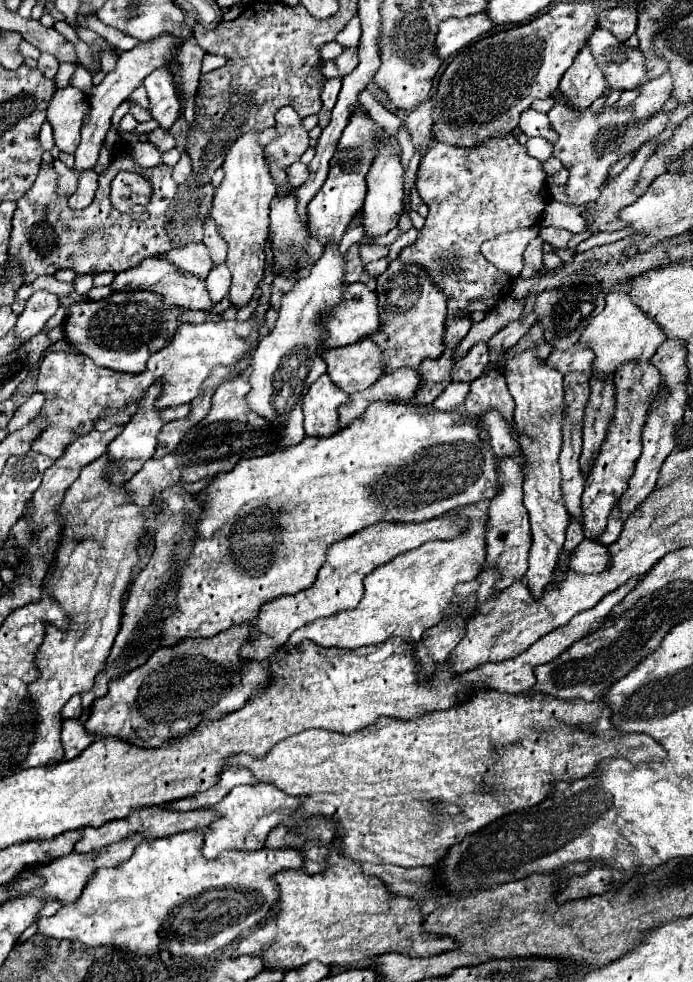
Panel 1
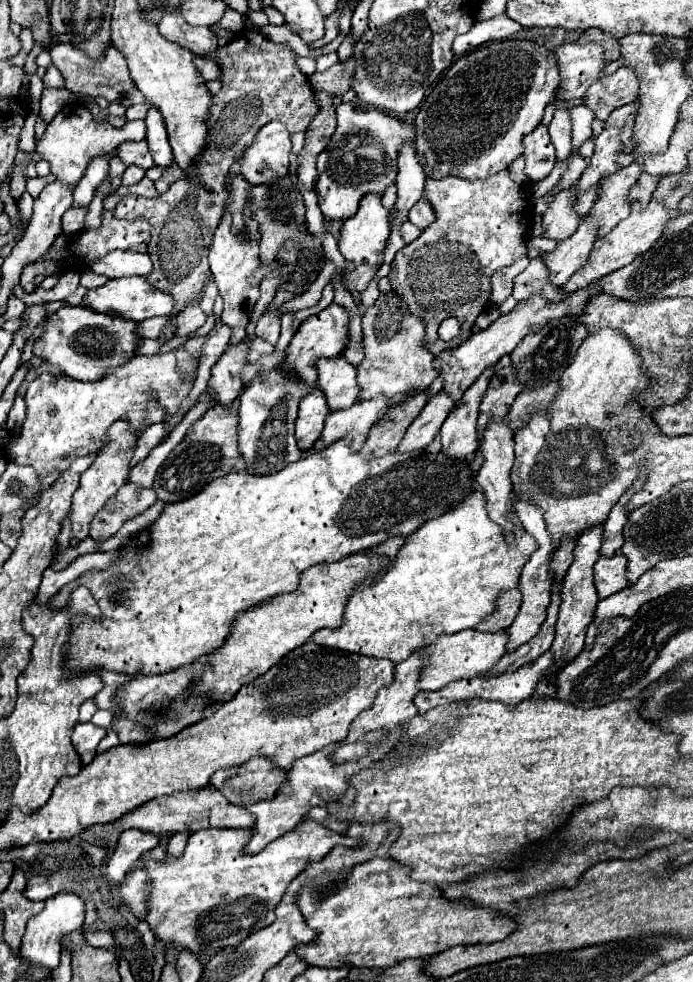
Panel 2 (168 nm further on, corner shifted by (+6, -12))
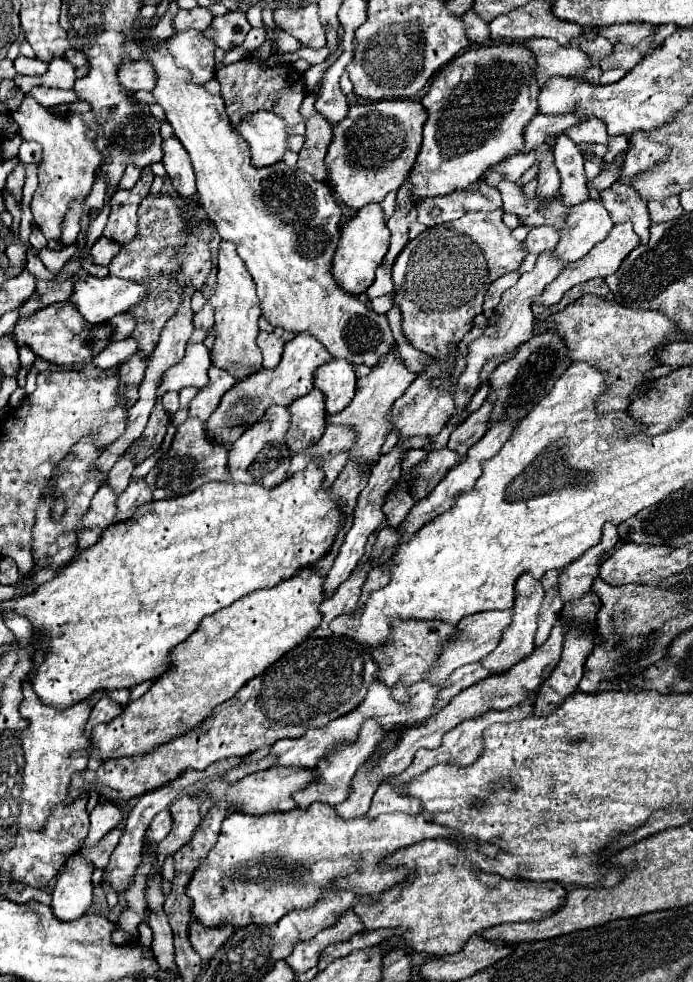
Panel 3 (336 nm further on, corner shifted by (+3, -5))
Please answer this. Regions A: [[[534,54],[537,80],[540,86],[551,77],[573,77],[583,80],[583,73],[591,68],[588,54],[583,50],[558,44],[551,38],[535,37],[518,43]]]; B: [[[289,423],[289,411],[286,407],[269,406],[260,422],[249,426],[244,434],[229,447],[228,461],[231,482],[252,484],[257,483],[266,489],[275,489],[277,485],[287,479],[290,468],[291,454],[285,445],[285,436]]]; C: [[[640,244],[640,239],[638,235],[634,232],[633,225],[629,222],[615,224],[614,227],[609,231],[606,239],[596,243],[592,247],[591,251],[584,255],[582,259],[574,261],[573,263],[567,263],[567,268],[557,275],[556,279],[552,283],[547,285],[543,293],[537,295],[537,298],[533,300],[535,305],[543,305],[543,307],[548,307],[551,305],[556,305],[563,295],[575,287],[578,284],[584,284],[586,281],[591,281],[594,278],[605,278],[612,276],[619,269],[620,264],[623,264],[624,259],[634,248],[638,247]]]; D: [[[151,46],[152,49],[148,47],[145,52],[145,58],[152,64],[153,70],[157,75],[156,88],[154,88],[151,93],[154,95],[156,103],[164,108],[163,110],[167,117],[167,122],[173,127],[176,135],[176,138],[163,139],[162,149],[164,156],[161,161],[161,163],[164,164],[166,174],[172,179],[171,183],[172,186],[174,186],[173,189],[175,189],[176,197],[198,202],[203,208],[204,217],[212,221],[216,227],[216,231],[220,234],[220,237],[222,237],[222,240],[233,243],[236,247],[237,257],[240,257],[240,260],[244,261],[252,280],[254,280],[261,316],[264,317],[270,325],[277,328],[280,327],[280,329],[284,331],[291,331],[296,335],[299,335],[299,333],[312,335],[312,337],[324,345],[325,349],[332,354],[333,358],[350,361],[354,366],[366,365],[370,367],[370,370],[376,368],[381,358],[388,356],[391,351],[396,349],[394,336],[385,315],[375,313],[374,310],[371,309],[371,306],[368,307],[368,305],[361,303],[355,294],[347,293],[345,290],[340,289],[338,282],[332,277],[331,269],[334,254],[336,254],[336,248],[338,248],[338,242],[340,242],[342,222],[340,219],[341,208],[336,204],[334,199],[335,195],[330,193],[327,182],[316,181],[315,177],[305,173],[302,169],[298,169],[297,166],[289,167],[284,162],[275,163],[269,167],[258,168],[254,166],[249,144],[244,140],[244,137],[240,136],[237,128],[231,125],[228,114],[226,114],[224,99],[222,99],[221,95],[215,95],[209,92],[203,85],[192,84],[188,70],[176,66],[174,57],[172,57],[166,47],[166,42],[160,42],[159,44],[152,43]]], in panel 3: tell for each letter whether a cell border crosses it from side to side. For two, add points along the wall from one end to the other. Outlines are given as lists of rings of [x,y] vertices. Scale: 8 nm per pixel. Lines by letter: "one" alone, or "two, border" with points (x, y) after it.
A: one
B: one
C: one
D: two, border (176, 137), (190, 158), (194, 173), (196, 199), (198, 201)

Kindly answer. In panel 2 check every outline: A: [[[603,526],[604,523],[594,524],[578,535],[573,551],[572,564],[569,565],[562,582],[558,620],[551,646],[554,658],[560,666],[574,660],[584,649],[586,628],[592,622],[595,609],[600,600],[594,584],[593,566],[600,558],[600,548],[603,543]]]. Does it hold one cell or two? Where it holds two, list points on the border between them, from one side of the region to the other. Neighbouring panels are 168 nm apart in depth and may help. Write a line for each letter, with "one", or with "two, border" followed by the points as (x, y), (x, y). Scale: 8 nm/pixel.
A: one

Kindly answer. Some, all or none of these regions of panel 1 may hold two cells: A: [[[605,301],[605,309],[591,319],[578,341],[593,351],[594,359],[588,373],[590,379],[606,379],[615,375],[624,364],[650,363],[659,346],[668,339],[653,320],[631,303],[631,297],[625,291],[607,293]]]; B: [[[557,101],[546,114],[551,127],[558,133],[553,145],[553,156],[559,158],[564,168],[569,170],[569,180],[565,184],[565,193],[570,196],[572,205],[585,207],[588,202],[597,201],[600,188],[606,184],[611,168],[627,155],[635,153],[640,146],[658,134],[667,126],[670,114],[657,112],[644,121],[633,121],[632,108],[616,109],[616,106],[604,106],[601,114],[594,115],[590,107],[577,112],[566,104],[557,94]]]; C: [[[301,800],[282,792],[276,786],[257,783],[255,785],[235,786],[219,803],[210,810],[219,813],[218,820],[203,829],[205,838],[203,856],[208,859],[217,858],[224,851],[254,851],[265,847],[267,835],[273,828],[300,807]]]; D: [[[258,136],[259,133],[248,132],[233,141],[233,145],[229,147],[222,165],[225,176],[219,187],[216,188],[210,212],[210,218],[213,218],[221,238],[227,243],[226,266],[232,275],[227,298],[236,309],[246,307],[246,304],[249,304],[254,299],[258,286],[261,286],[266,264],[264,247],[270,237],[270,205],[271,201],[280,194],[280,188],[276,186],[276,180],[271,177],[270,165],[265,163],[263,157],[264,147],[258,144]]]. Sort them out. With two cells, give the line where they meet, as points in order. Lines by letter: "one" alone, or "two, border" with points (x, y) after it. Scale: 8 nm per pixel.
A: one
B: one
C: one
D: one

